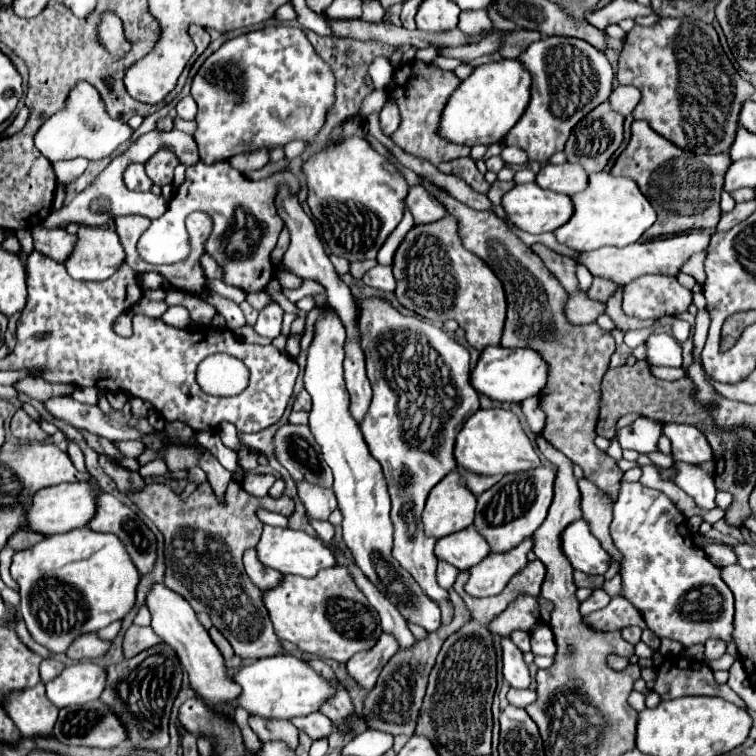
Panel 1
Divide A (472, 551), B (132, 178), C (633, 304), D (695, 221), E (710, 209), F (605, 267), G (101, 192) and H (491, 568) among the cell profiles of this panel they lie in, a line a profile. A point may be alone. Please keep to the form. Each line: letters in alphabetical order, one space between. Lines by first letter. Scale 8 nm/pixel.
A
B
C
D E
F
G
H

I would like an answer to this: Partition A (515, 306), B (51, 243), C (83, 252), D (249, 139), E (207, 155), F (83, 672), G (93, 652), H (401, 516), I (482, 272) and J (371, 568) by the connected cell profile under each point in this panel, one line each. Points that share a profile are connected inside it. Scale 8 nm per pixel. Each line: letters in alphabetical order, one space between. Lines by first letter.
A
B
C
D E
F
G
H
I
J

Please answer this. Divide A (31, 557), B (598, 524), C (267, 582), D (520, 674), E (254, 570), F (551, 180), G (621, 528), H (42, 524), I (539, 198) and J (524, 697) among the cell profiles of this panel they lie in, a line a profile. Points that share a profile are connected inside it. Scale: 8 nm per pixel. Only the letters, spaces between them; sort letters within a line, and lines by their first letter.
A
B
C E
D
F
G
H
I
J

